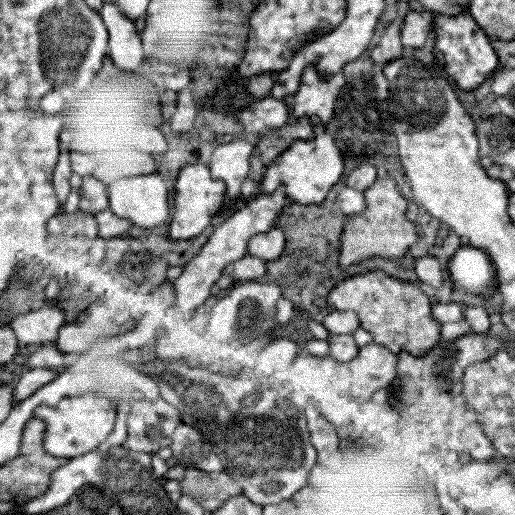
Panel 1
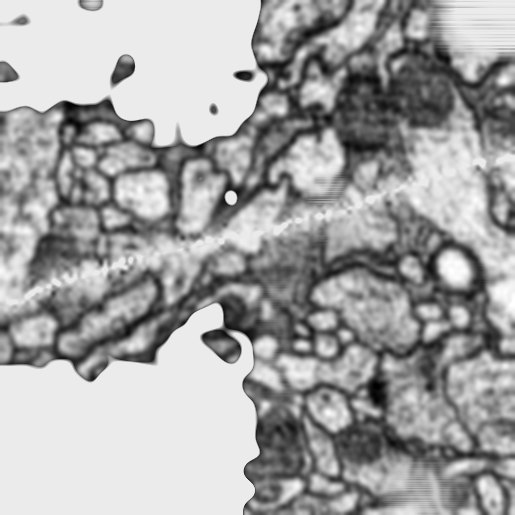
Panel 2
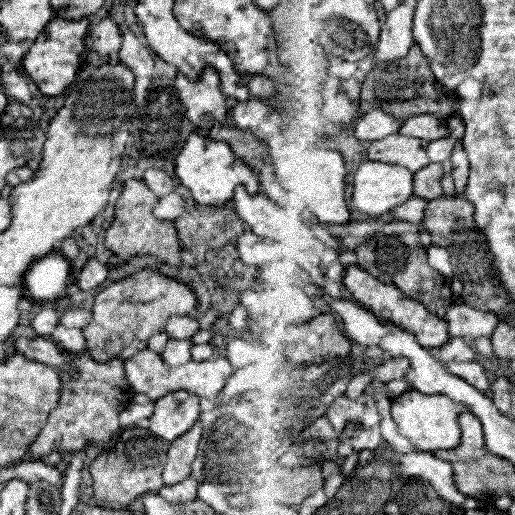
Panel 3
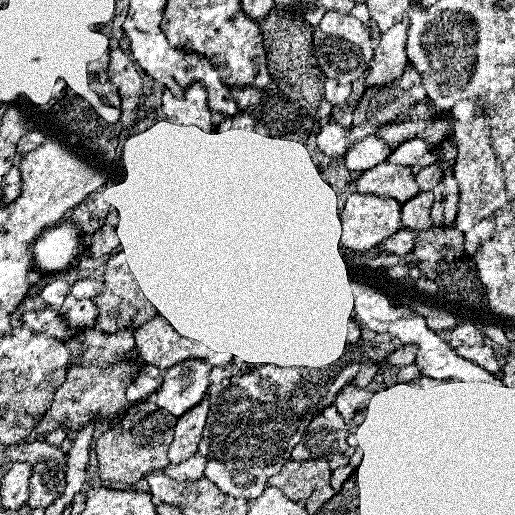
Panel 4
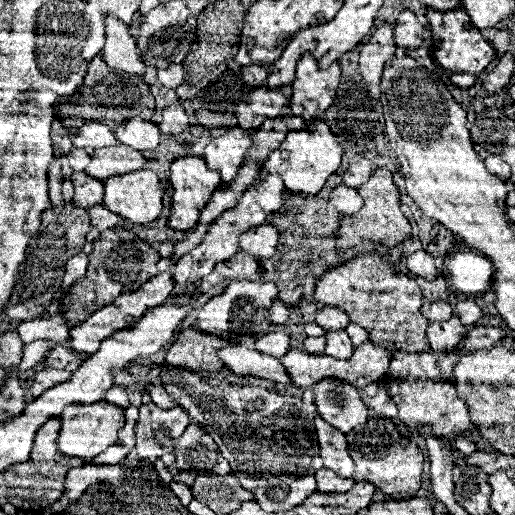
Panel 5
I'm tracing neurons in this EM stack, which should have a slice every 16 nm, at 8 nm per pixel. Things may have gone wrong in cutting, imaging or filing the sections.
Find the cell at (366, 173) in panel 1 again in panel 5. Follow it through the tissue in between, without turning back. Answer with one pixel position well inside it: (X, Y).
(355, 175)

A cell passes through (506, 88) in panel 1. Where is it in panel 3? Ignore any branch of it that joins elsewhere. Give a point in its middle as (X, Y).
(17, 86)

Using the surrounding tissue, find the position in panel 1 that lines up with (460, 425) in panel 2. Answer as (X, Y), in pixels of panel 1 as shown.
(477, 427)

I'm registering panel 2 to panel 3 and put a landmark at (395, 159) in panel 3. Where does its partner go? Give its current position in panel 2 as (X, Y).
(129, 166)

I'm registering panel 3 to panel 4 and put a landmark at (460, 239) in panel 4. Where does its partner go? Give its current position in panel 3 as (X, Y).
(470, 209)

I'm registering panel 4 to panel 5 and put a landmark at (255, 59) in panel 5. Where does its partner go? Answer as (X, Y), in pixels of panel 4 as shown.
(249, 81)

